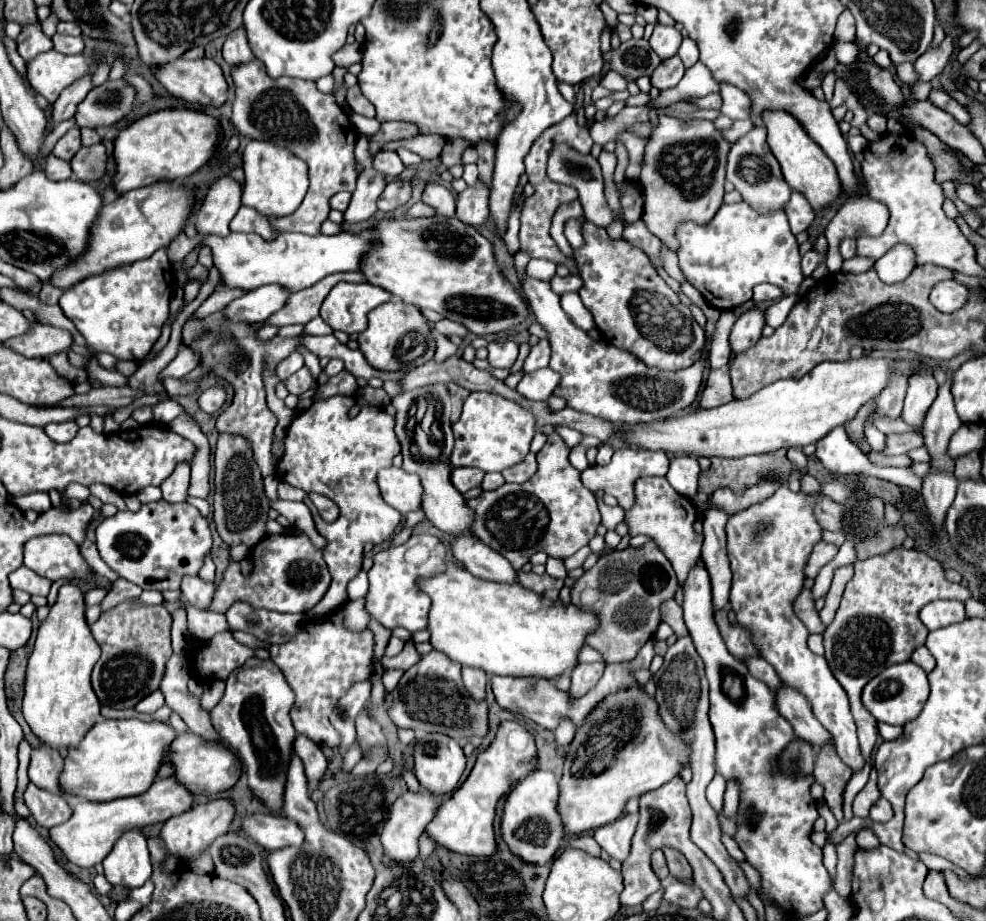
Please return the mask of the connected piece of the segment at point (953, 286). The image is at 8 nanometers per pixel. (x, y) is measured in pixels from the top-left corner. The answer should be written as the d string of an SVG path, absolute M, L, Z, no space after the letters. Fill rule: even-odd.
M941 281L931 291L931 303L943 313L953 313L965 305L967 295L969 295L969 291L961 283Z

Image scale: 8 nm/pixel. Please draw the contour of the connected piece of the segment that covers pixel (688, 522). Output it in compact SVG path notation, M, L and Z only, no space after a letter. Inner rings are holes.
M641 477L635 483L635 507L631 511L625 511L625 523L629 527L629 535L647 535L651 537L659 549L665 553L665 557L671 561L677 579L679 579L679 593L675 595L675 601L681 603L681 585L689 573L689 569L697 563L701 557L701 543L703 535L693 529L693 523L697 521L697 507L691 499L679 495L669 483L667 477Z

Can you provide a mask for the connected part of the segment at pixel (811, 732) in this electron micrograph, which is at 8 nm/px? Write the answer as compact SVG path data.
M785 685L775 697L779 713L793 725L793 731L799 739L813 743L815 749L821 749L833 741L831 733L815 719L807 699L799 691Z

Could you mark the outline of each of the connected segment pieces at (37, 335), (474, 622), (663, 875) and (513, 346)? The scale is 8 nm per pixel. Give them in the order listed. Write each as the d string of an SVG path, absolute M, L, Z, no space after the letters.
M35 323L31 325L31 331L27 331L27 335L19 335L19 339L9 339L7 343L3 343L3 347L25 357L47 357L59 351L67 351L71 343L73 339L69 331L47 323Z
M447 563L447 571L431 579L417 579L417 587L433 601L429 611L429 643L433 649L443 651L451 661L479 667L487 675L513 675L513 677L547 677L555 679L577 663L579 649L585 645L585 635L595 631L599 621L591 611L581 611L573 605L565 607L559 599L553 603L525 587L495 583L473 577L457 563Z
M655 851L655 853L651 855L651 865L653 865L655 875L657 875L661 881L665 881L665 879L669 877L669 869L667 869L667 861L665 861L663 851Z
M505 341L505 343L489 343L489 365L491 367L511 367L517 359L519 347L515 341Z

